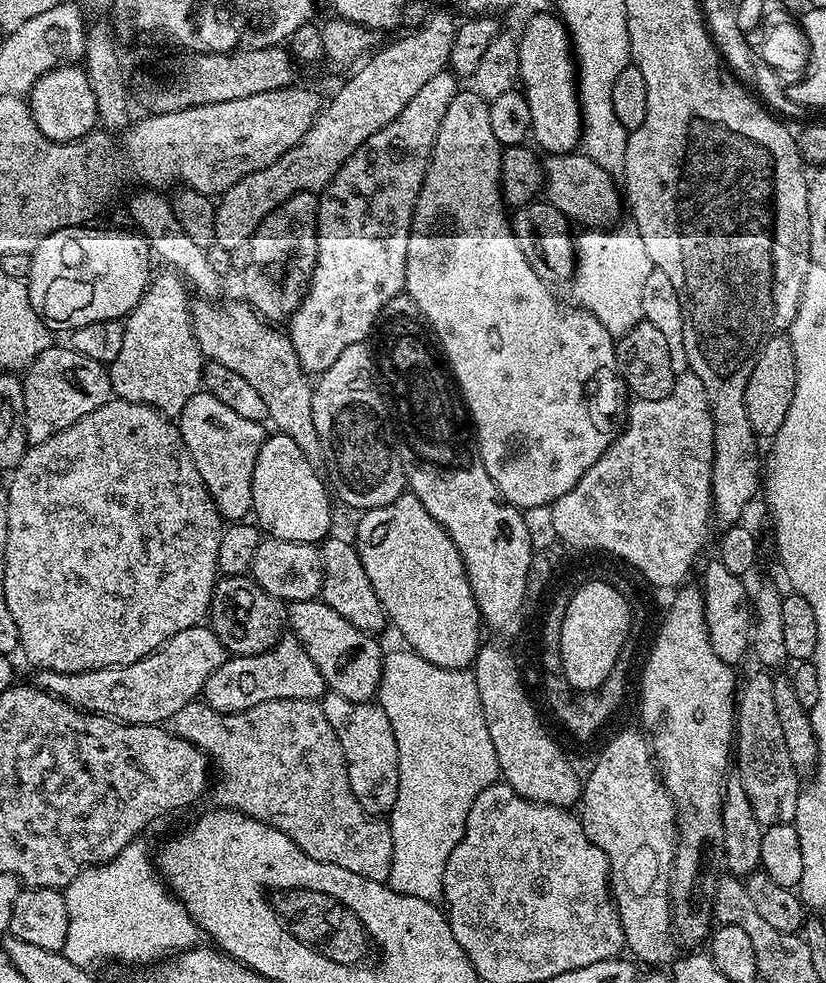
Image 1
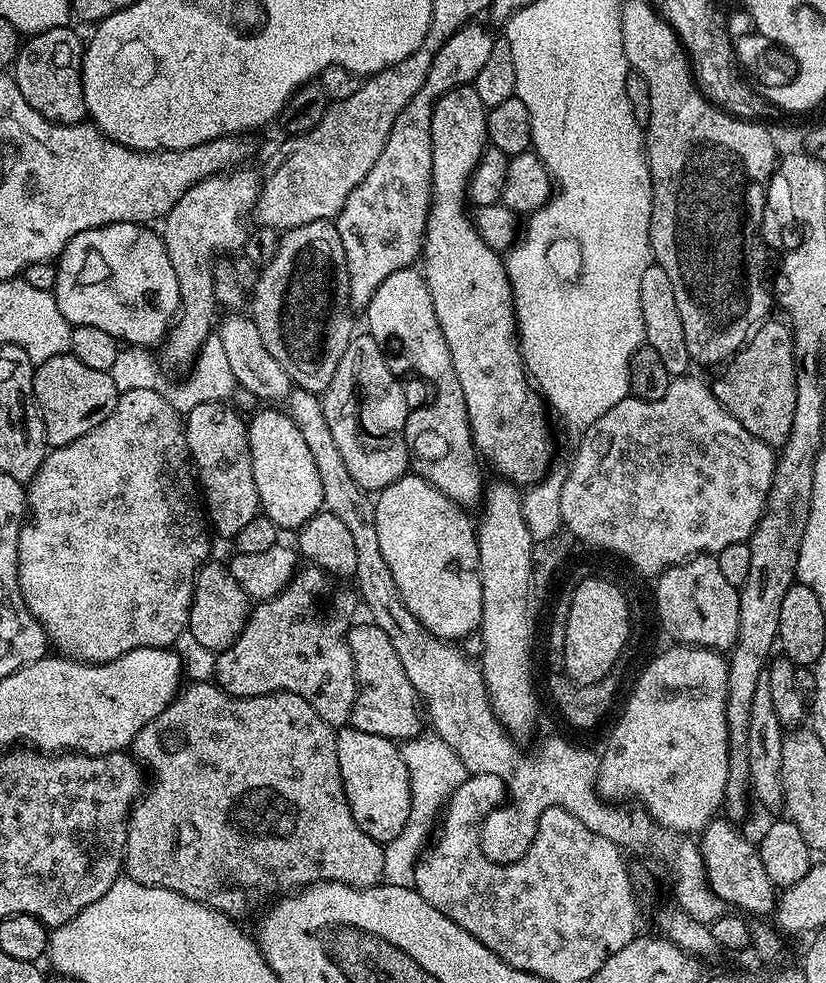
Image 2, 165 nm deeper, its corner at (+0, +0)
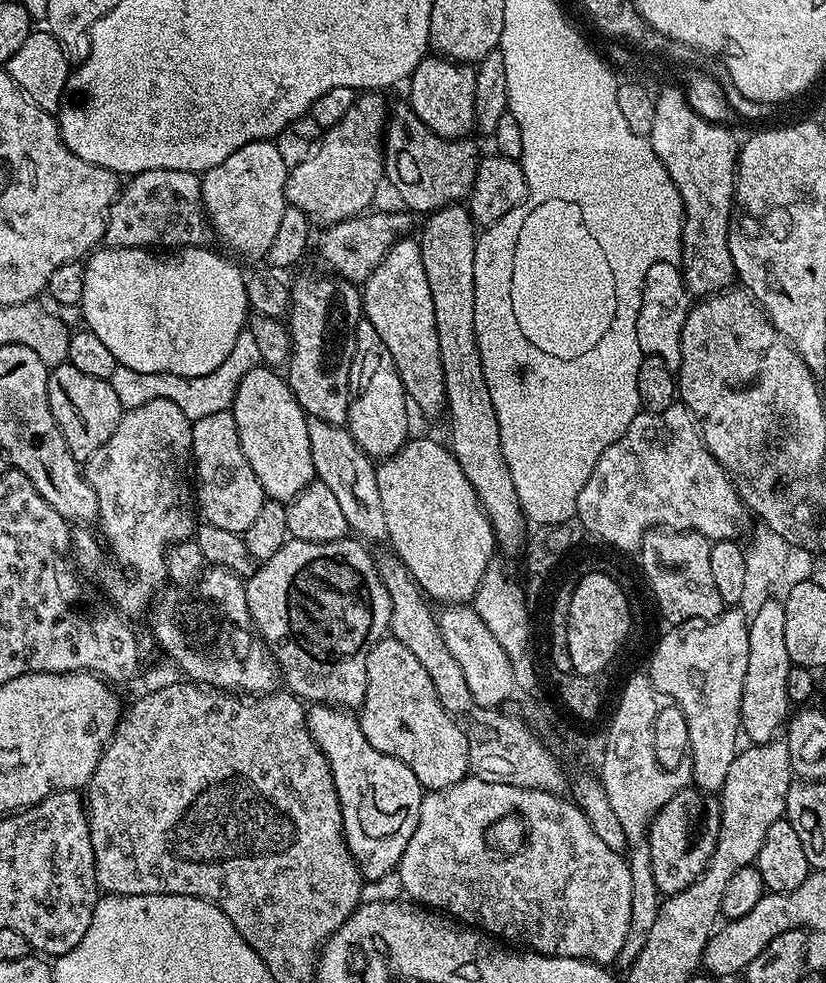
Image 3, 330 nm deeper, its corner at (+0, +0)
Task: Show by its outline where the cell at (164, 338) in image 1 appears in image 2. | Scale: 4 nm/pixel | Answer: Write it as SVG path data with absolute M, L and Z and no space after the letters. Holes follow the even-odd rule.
M237 166L190 186L163 217L162 239L166 254L170 254L170 266L174 266L180 291L180 311L162 341L164 360L168 364L187 369L208 336L214 332L218 305L214 294L213 265L218 258L243 249L250 231L250 209L260 195L261 173L248 167Z

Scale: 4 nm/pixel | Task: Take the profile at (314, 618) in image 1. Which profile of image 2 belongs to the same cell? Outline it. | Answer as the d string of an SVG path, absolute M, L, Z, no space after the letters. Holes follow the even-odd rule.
M371 622L353 623L348 629L348 645L354 658L358 689L352 707L351 727L397 742L407 742L421 735L422 708L418 703L418 693L410 678L406 678L406 670L402 670L402 658L398 658L394 642L390 642L386 630Z

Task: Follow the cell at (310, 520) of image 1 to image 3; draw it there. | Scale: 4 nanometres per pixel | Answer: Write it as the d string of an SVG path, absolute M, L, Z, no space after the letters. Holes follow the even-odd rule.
M267 366L251 369L242 378L230 411L238 426L242 454L246 454L250 470L258 474L267 499L287 502L312 484L316 471L314 458L310 458L309 417L279 371Z

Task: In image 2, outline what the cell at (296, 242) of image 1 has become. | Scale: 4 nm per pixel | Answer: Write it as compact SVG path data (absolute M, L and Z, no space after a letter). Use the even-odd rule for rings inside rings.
M333 221L310 222L306 226L287 229L281 235L274 258L259 269L256 284L250 289L250 315L254 326L258 326L258 334L262 334L266 350L278 358L278 366L286 370L293 385L307 392L323 394L330 386L334 370L338 370L338 362L342 362L342 354L346 354L346 346L354 335L354 312L348 299L346 254Z

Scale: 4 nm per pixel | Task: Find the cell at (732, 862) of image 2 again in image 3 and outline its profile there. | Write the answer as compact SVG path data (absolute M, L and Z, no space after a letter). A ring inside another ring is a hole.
M685 786L653 818L648 830L654 882L665 897L680 892L706 870L720 829L720 801L715 795Z

